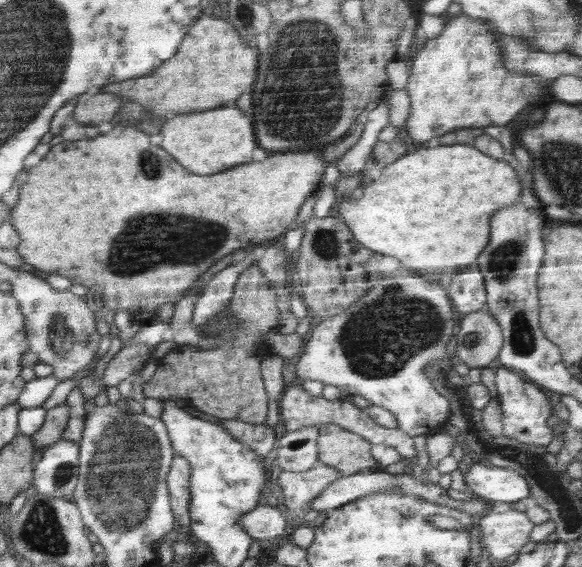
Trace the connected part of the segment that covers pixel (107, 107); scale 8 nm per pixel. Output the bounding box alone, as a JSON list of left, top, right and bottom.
[74,93,126,125]

